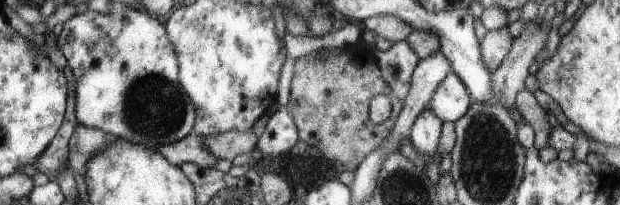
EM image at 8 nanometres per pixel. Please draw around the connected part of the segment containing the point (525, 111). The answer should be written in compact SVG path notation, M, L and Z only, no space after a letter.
M527 89L520 90L515 98L516 108L522 115L523 120L528 123L535 132L534 148L540 150L548 147L550 132L555 125L549 122L547 112L540 106L536 97Z

